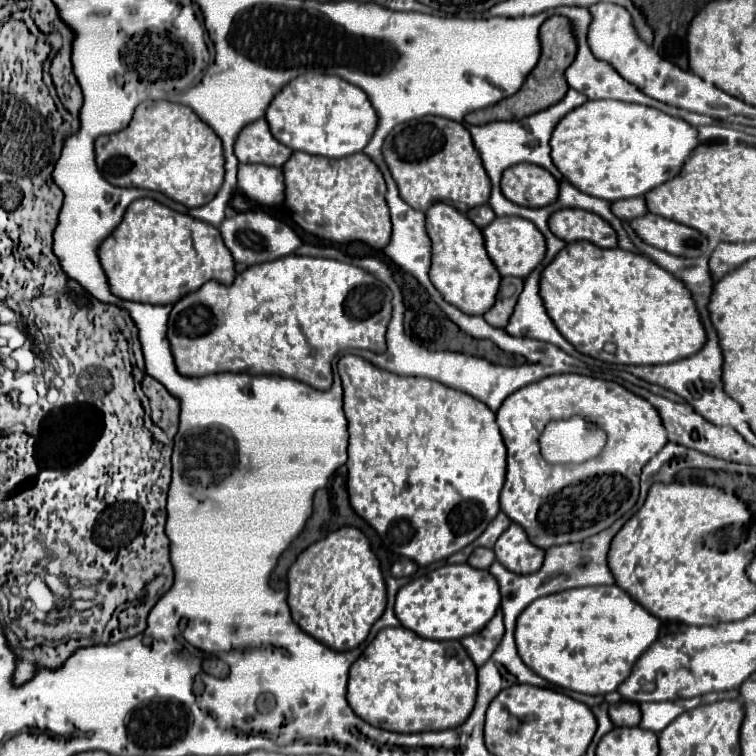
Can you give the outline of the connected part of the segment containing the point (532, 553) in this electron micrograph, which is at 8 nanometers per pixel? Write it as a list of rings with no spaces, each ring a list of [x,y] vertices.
[[[511,524],[505,534],[501,534],[495,542],[495,548],[493,548],[497,560],[517,572],[517,574],[533,574],[537,572],[537,568],[541,568],[543,564],[543,550],[533,546],[525,532],[521,530],[521,526],[517,524]]]

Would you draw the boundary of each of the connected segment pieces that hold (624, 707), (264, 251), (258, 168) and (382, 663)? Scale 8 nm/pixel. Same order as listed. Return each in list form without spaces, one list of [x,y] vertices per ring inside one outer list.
[[[627,700],[613,704],[613,706],[609,706],[609,718],[615,726],[637,726],[641,720],[639,704],[633,704]]]
[[[247,210],[247,212],[239,212],[227,220],[223,220],[219,224],[219,232],[221,238],[225,242],[225,246],[229,248],[233,260],[243,262],[247,266],[251,264],[261,264],[261,262],[269,262],[269,260],[277,260],[281,256],[293,254],[299,246],[301,240],[299,236],[293,232],[291,226],[287,226],[285,222],[269,216],[263,210]]]
[[[239,164],[237,186],[249,198],[261,206],[283,208],[285,184],[281,168],[267,164]]]
[[[397,626],[383,628],[349,670],[347,702],[367,724],[401,734],[463,724],[475,706],[477,668],[459,642],[433,642]]]

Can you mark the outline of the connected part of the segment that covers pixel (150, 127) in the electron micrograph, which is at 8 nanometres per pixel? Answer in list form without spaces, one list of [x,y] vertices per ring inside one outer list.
[[[167,100],[139,104],[127,128],[99,136],[95,140],[95,162],[109,184],[155,190],[187,208],[197,208],[213,200],[225,176],[219,136],[191,108]]]

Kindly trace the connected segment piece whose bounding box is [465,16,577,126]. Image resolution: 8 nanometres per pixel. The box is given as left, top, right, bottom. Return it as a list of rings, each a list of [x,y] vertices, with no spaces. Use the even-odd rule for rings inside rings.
[[[551,16],[547,18],[541,28],[539,28],[539,42],[541,42],[541,56],[539,56],[539,62],[537,66],[531,70],[531,74],[527,76],[527,80],[523,82],[521,90],[515,94],[515,96],[509,96],[489,108],[483,108],[483,110],[477,110],[477,112],[471,112],[469,116],[465,116],[465,122],[467,124],[487,124],[487,122],[495,122],[495,120],[521,120],[525,116],[531,116],[539,110],[545,110],[553,104],[557,104],[565,92],[569,90],[567,82],[565,82],[565,68],[573,62],[575,58],[575,52],[577,52],[577,42],[573,38],[573,32],[571,32],[571,26],[569,26],[569,20],[565,16]]]

